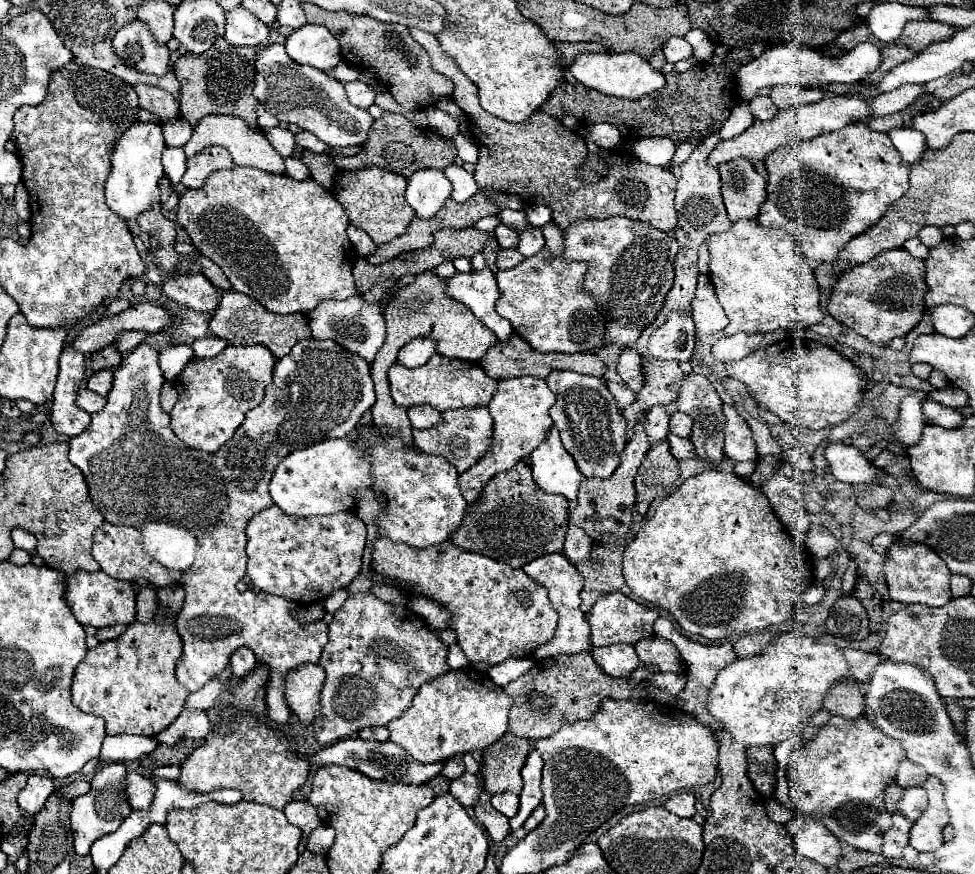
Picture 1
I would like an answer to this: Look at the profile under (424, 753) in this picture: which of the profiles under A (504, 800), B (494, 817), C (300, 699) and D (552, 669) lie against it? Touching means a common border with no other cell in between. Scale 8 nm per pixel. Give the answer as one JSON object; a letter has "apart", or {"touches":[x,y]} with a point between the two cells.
{"A":"apart","B":"apart","C":"apart","D":{"touches":[510,706]}}

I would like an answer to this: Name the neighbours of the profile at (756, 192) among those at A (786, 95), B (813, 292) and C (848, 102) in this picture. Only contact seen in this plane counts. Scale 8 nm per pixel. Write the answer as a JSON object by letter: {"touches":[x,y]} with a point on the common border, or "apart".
{"A":"apart","B":{"touches":[745,219]},"C":{"touches":[735,159]}}

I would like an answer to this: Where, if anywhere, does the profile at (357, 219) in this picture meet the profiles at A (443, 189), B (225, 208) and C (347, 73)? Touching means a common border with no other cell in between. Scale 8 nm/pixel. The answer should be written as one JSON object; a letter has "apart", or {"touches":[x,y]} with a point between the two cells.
{"A":{"touches":[406,200]},"B":{"touches":[342,206]},"C":"apart"}

